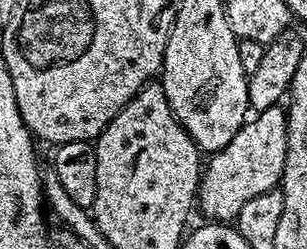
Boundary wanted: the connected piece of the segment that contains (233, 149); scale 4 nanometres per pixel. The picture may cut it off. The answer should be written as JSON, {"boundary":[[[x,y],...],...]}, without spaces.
{"boundary":[[[278,104],[248,117],[226,148],[206,159],[199,176],[198,213],[200,210],[204,219],[212,222],[234,223],[241,208],[245,208],[245,203],[253,200],[253,196],[261,196],[261,192],[269,192],[282,183],[286,155],[287,115],[284,107]]]}

